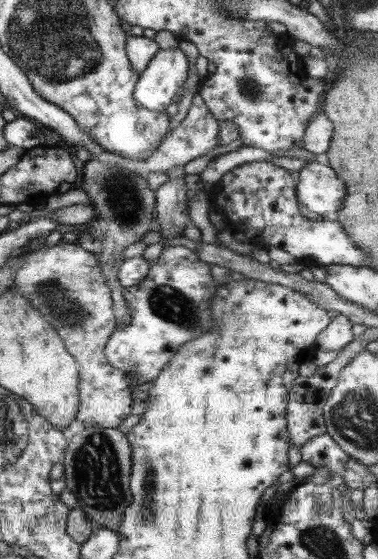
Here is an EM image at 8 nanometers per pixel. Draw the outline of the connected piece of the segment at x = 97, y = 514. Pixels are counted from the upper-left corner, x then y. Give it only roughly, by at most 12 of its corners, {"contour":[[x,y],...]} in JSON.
{"contour":[[88,426],[63,461],[94,528],[118,532],[132,499],[125,431]]}

